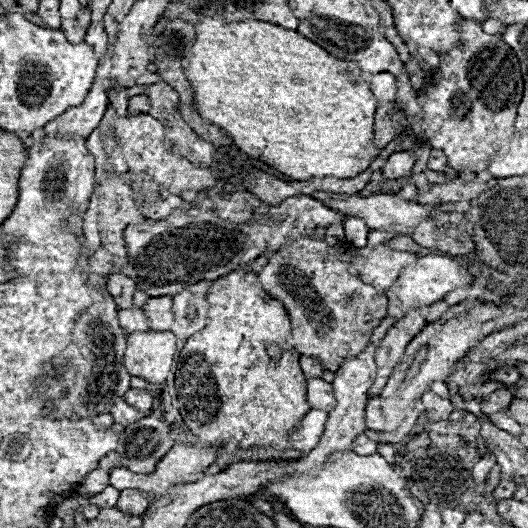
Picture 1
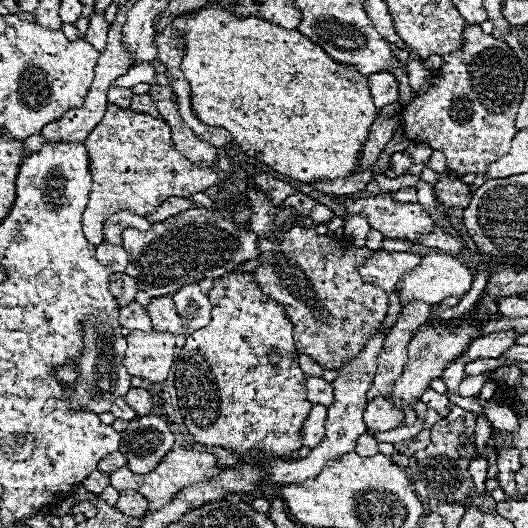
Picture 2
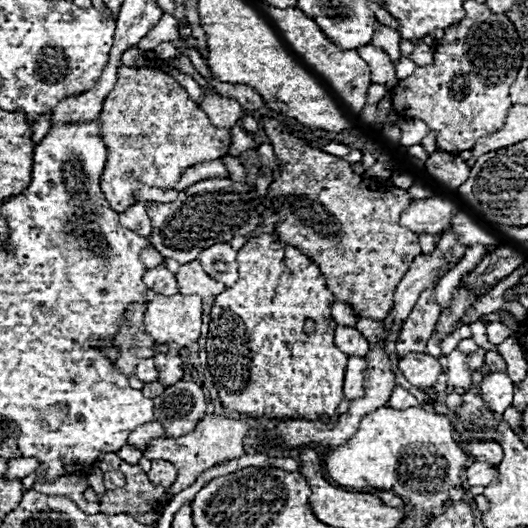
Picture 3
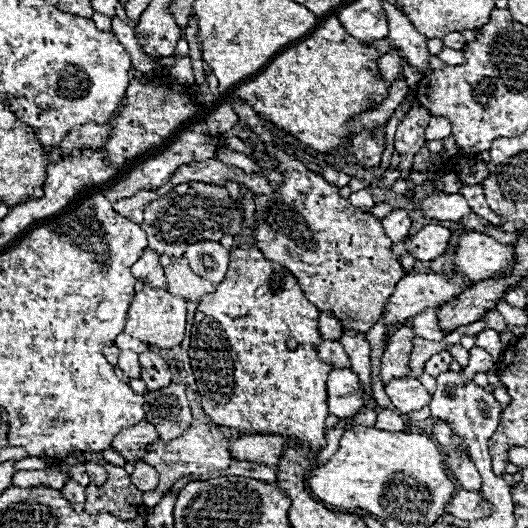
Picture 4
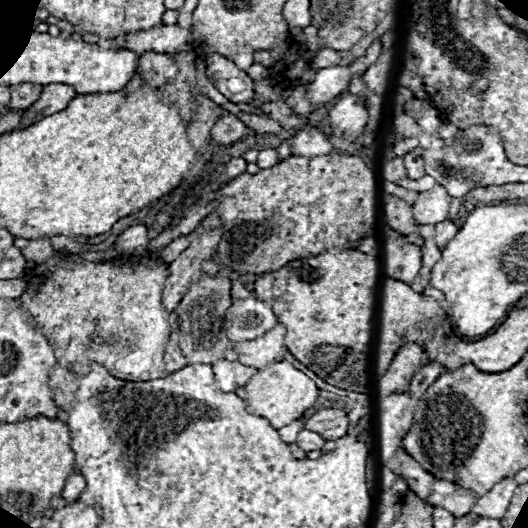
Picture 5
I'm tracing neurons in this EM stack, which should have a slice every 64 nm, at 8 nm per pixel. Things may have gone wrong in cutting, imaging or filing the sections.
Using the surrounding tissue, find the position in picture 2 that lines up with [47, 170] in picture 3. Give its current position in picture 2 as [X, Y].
[27, 198]

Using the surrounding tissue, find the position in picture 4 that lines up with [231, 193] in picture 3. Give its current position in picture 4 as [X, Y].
[222, 194]

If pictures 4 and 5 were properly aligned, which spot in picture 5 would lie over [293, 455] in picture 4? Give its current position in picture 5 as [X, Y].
[428, 337]

